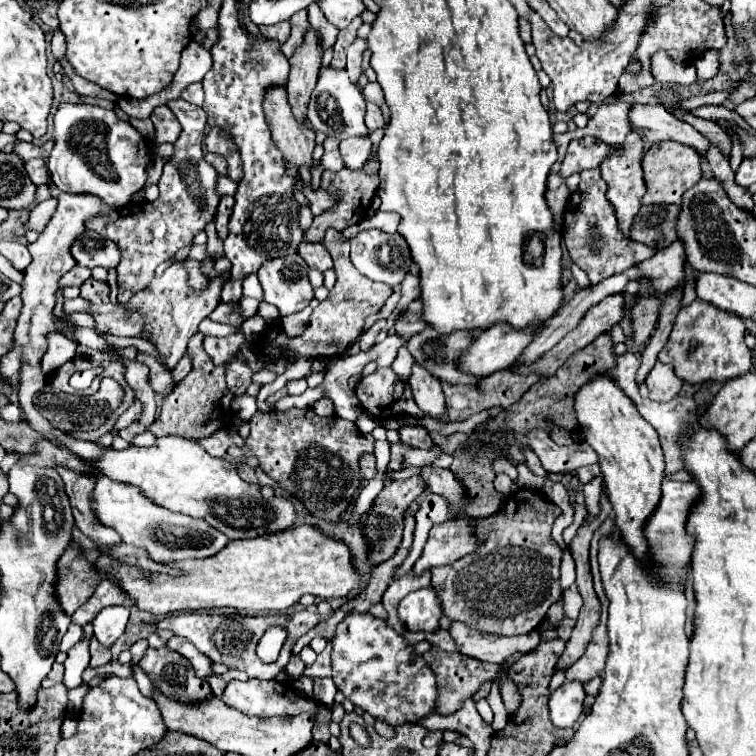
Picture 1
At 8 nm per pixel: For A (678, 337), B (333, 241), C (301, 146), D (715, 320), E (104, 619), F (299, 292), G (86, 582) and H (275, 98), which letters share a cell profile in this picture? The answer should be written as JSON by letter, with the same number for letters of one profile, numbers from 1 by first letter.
{"A":1,"B":2,"C":3,"D":1,"E":4,"F":5,"G":6,"H":3}

